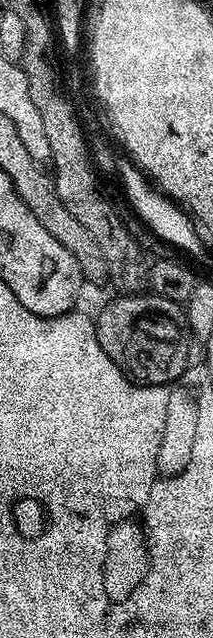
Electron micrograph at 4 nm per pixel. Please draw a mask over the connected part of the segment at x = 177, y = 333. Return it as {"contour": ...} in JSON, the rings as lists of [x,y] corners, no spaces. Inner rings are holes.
{"contour":[[[119,294],[99,316],[94,317],[101,350],[122,370],[124,376],[140,384],[173,384],[186,373],[193,337],[184,305],[154,294]]]}

